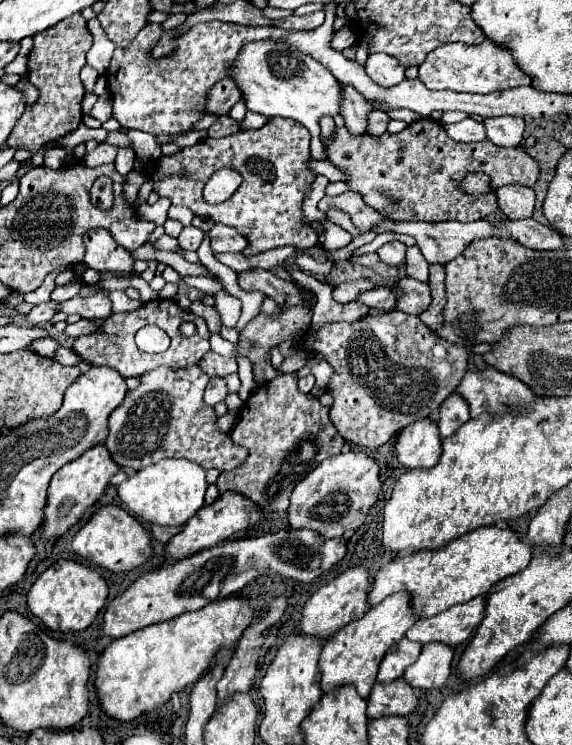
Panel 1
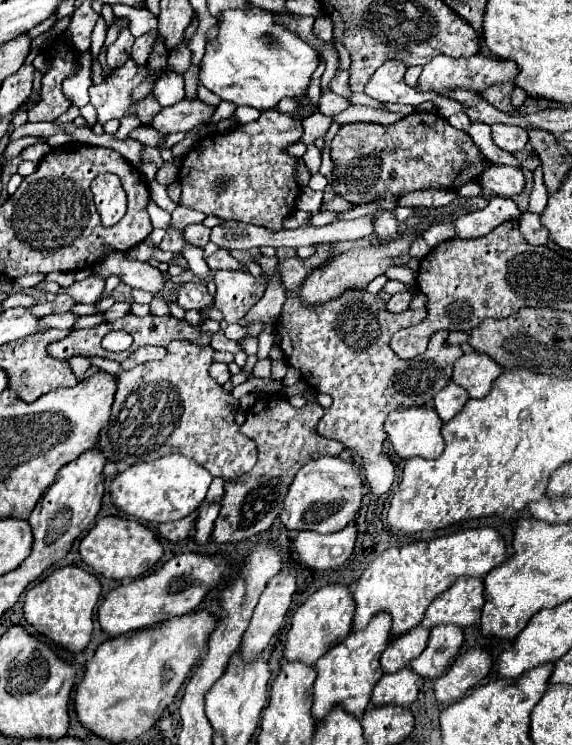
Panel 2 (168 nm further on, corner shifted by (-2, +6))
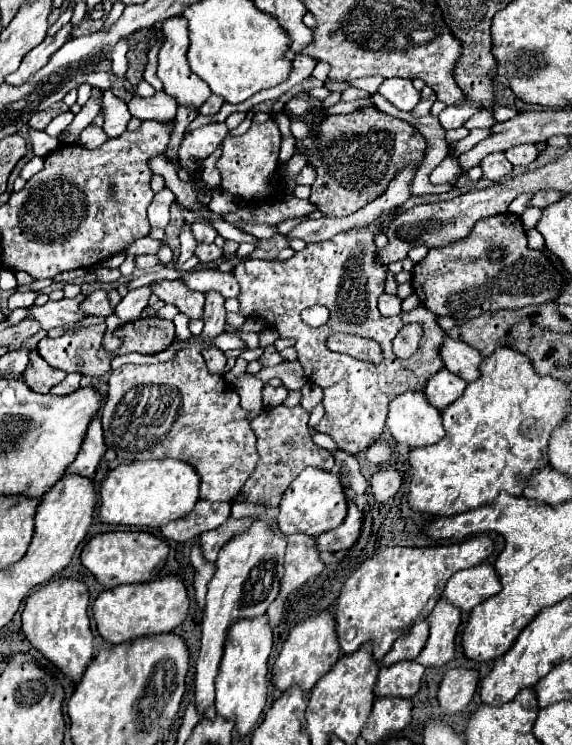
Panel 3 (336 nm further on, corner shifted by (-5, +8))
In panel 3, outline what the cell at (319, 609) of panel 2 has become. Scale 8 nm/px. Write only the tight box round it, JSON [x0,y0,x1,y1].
[272,610,340,692]

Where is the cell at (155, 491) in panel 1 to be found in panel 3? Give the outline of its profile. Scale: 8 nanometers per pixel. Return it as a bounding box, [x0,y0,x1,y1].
[100,460,200,528]

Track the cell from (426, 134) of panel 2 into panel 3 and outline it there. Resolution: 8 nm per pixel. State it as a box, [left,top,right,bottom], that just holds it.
[296,108,428,216]

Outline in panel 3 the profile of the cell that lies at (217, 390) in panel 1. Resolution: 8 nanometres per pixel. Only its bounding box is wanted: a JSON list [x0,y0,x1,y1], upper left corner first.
[204,348,226,374]

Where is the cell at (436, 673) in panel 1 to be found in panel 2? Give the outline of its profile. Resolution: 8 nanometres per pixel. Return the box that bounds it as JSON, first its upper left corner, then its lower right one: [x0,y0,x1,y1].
[411,624,463,678]

